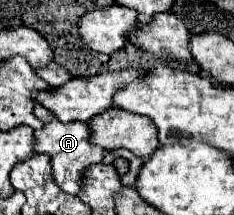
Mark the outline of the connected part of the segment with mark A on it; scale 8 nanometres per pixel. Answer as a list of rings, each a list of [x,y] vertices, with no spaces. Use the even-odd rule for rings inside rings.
[[[35,105],[35,117],[39,117],[45,125],[43,129],[35,131],[35,151],[37,153],[45,153],[51,157],[51,169],[53,169],[53,179],[55,183],[71,195],[79,193],[79,185],[81,185],[81,177],[83,171],[89,165],[95,165],[103,159],[105,151],[101,147],[91,145],[89,141],[89,125],[87,123],[61,123],[59,119],[55,119],[55,115],[51,115],[51,111],[43,109],[41,105]]]

